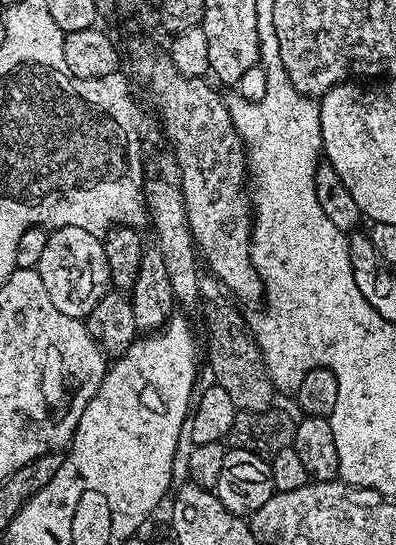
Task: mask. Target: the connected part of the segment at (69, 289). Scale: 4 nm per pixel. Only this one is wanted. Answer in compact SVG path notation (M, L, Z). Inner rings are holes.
M81 227L50 230L37 268L41 283L45 283L45 291L49 291L49 299L53 299L53 307L57 307L61 315L87 318L89 311L97 307L97 303L108 293L111 285L111 272L105 259L103 241L96 234Z

